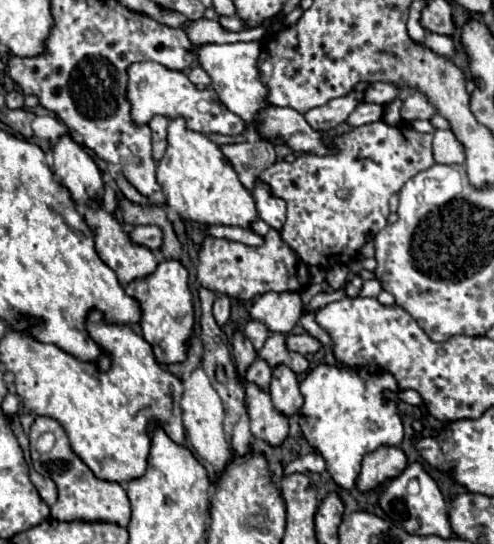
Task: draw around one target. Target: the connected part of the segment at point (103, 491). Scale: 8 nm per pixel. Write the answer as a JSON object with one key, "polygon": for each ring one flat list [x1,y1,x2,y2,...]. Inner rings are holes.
{"polygon":[[37,416,31,426,29,440,31,440,31,458,33,458,35,470,43,476,49,476,57,484,57,488,61,488,61,520,63,522,79,520,79,522,113,522,119,526,129,524,131,508,129,508,129,498,127,498,123,486,117,482,99,480,89,470,89,466,71,450,67,434,59,422,45,418,45,416],[45,432,53,432,57,442,49,454,39,454,35,450,35,440]]}

